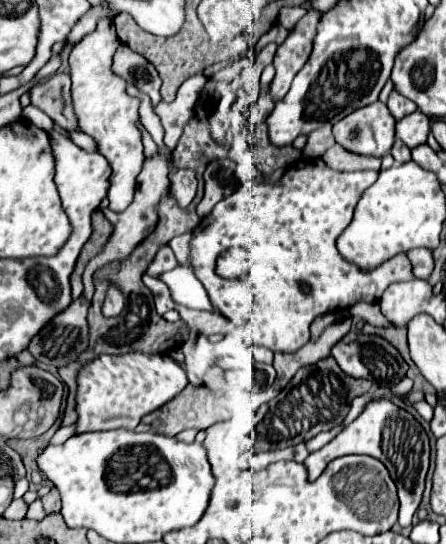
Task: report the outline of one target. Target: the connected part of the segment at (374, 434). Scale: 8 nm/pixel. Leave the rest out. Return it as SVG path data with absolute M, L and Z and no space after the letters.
M387 398L371 400L347 428L343 428L321 450L311 452L303 464L309 470L309 478L315 480L325 470L327 462L339 458L339 456L347 456L347 454L375 456L387 466L387 470L399 490L399 502L401 502L399 524L403 528L411 526L413 514L421 502L421 494L425 488L425 476L427 476L427 468L429 468L429 438L427 438L425 430L421 428L421 424L407 410L401 410Z

